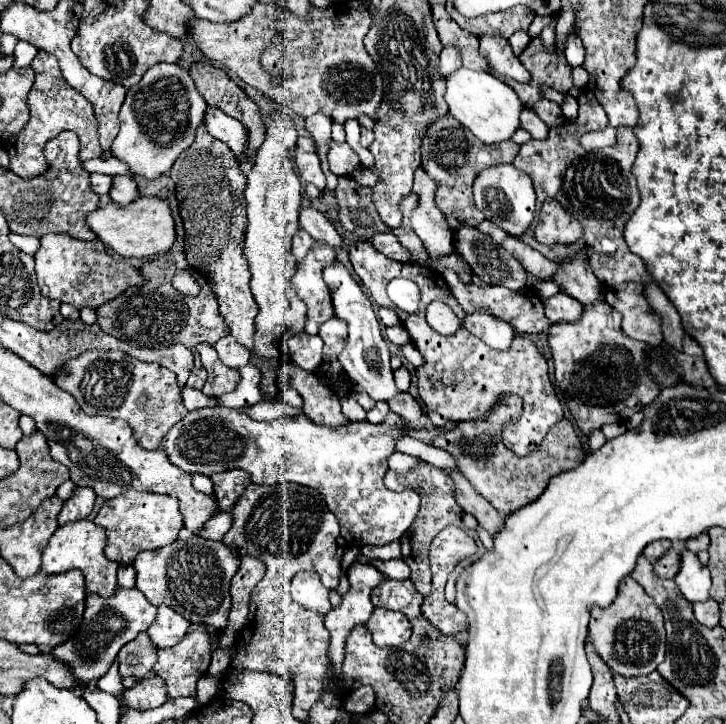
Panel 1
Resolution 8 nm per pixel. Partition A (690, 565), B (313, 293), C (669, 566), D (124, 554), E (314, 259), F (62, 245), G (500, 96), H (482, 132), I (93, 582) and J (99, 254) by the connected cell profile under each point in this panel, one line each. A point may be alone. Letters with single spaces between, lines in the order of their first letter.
A
B E
C
D
F J
G H
I

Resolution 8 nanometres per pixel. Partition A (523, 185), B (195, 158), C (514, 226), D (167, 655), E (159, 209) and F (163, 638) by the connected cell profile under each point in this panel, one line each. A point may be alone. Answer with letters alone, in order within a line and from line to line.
A C
B
D
E
F

